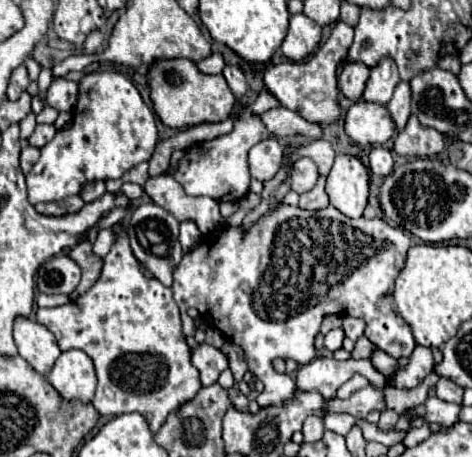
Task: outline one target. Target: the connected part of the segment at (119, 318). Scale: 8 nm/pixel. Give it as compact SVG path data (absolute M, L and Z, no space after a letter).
M117 223L115 231L119 237L105 255L97 283L67 305L39 307L37 321L55 335L61 351L81 349L93 359L99 379L93 405L101 415L115 417L137 411L157 433L169 411L193 399L201 389L201 379L191 363L191 347L185 341L171 287L147 279L131 253L125 227Z

